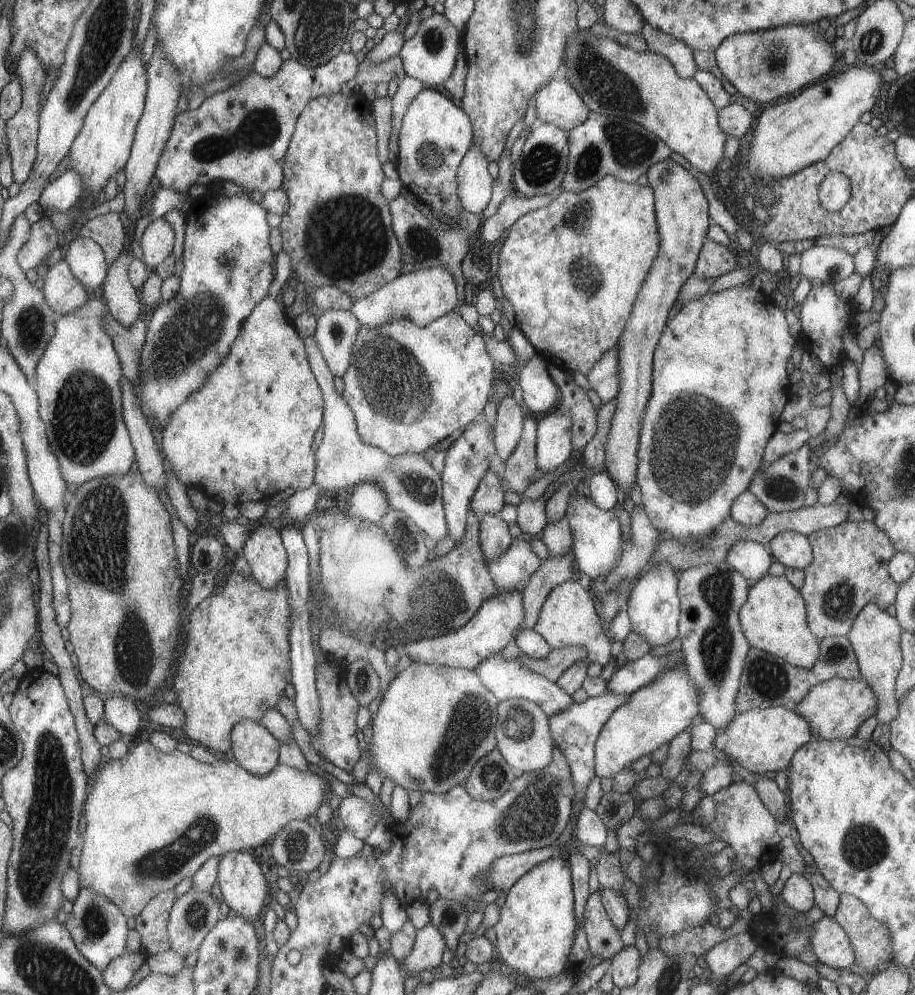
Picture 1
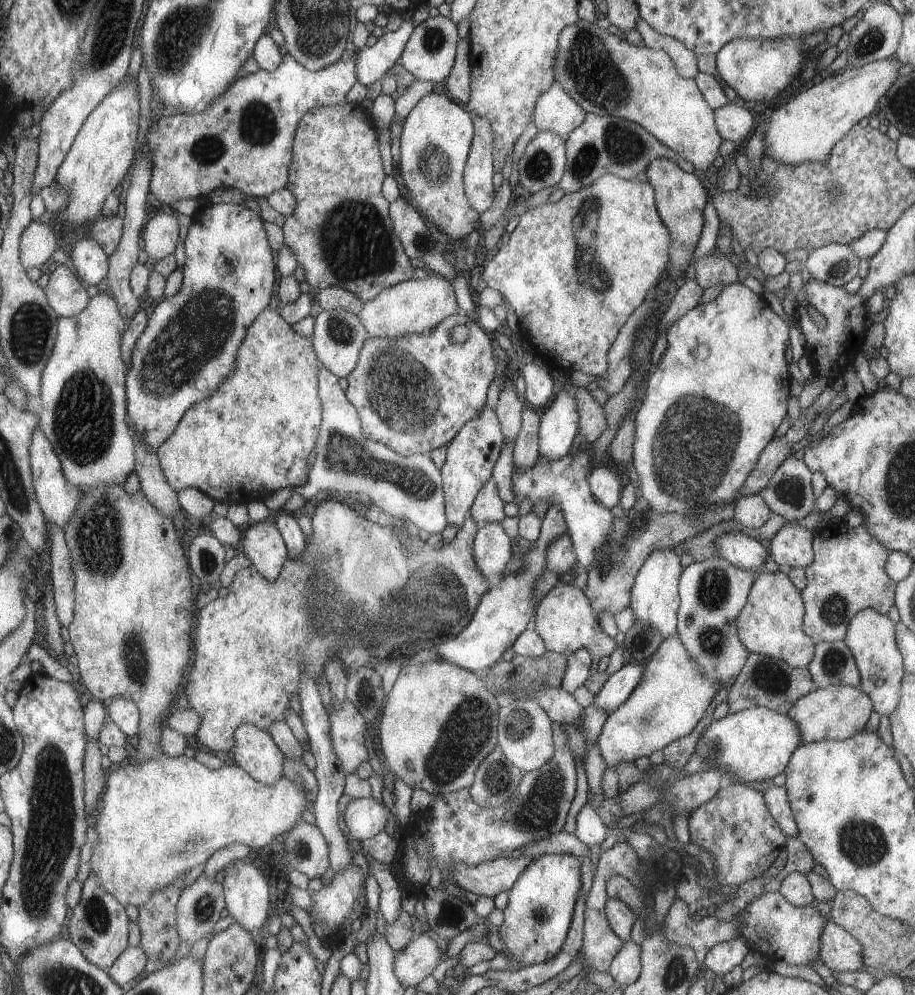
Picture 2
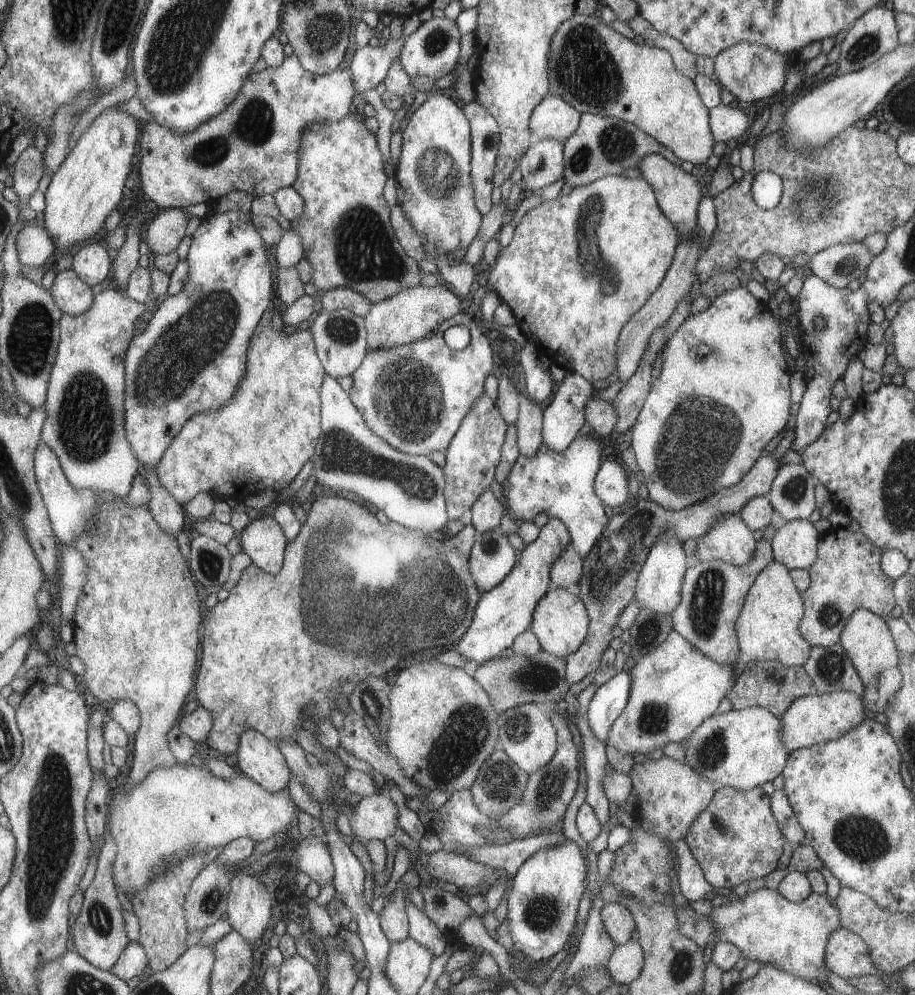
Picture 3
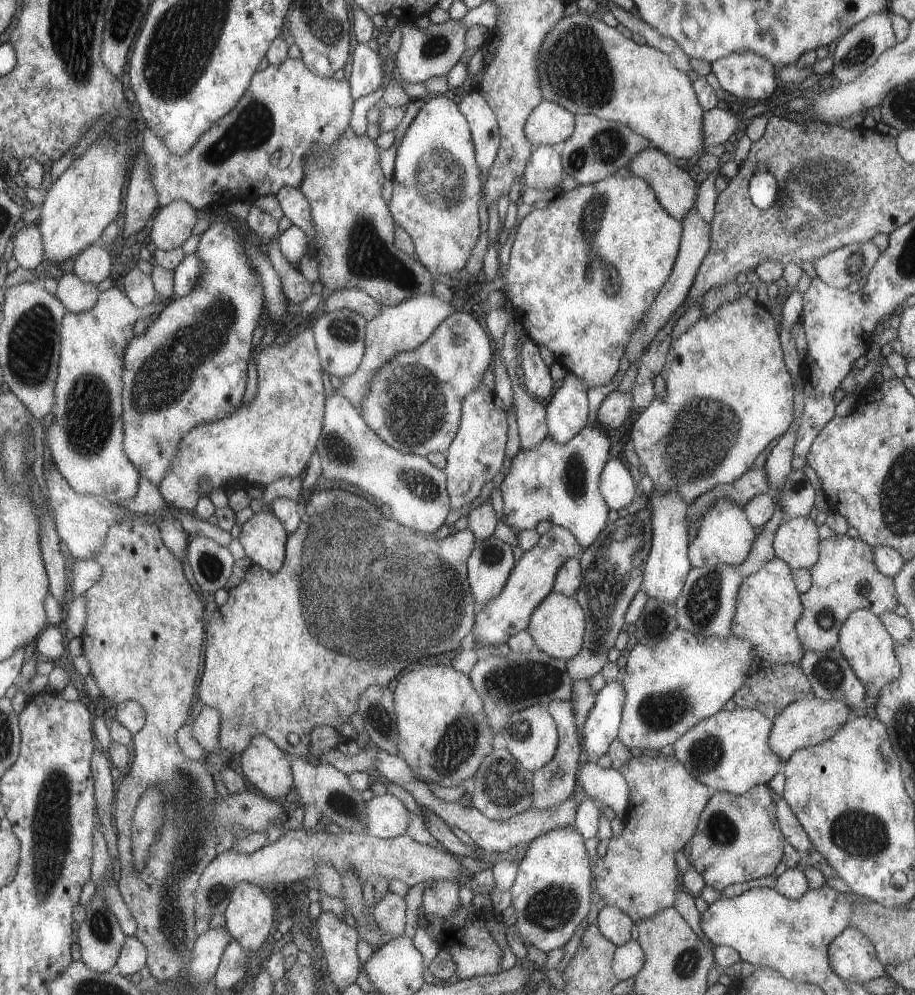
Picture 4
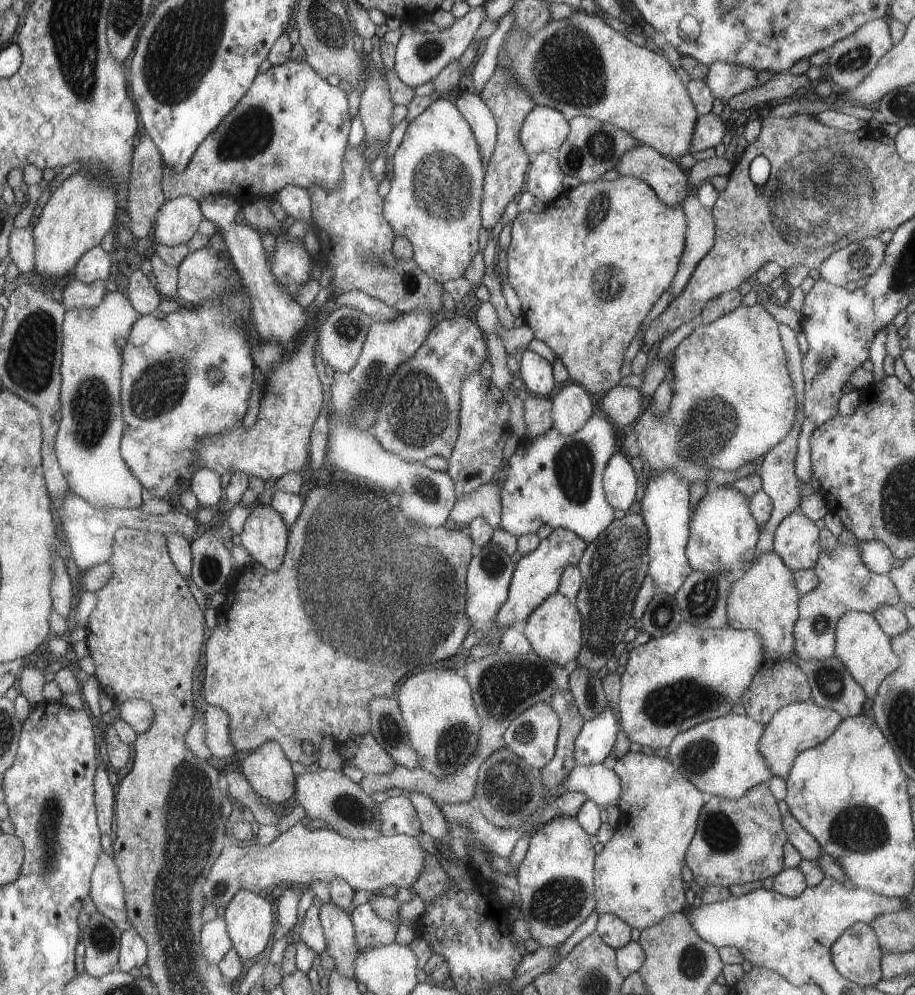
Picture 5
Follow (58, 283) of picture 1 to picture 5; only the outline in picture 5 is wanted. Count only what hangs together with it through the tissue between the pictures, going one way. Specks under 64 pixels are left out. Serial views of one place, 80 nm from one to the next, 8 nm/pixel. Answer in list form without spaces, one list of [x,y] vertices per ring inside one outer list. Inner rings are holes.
[[[76,279],[65,286],[62,294],[63,303],[68,309],[97,308],[107,294],[107,281],[99,280],[86,285]]]

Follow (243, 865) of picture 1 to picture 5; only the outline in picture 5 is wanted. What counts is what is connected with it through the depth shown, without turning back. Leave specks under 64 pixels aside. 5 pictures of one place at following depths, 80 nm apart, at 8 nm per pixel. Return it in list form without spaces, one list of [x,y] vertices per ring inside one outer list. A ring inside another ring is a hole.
[[[241,889],[224,914],[234,947],[243,962],[253,960],[269,946],[275,930],[271,902],[251,890]]]

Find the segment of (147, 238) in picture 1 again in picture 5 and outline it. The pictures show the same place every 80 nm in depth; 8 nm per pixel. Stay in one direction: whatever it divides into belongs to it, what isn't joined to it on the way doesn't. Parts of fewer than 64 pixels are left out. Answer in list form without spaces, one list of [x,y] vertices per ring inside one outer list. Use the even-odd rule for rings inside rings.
[[[196,198],[171,199],[161,207],[152,236],[156,244],[175,246],[189,242],[197,234],[203,217],[204,211]]]

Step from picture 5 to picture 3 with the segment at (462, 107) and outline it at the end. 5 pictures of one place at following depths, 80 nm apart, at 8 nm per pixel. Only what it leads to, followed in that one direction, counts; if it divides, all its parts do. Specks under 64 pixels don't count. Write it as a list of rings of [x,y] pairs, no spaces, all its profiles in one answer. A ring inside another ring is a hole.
[[[475,100],[464,104],[464,113],[471,126],[471,177],[475,194],[475,205],[477,210],[481,211],[481,214],[487,214],[491,207],[489,195],[493,186],[494,160],[498,153],[498,124],[493,115]]]

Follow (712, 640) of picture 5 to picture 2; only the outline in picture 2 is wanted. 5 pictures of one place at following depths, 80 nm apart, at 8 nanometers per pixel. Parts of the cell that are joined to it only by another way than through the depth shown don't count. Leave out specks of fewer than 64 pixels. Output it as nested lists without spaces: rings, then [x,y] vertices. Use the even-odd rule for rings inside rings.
[[[677,634],[661,641],[642,666],[642,675],[627,700],[603,723],[596,738],[607,767],[619,761],[633,762],[661,750],[669,742],[687,736],[707,712],[720,684],[702,675],[697,661],[690,657]]]

